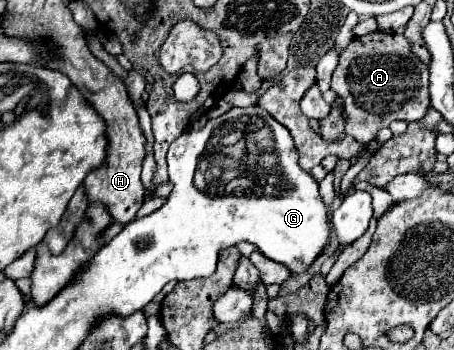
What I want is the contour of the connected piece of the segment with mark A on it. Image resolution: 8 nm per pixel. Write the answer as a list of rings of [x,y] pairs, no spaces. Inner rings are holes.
[[[371,33],[355,37],[333,73],[331,87],[345,101],[345,133],[369,143],[391,121],[417,121],[429,107],[429,71],[413,55],[409,43],[397,33]]]

